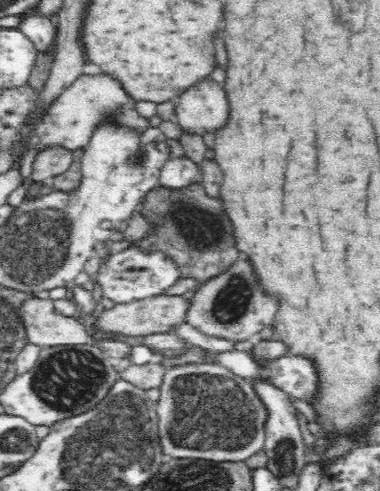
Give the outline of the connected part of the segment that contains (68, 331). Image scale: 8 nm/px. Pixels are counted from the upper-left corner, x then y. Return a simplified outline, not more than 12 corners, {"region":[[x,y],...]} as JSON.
{"region":[[27,298],[19,316],[40,349],[91,344],[75,317],[52,299]]}

